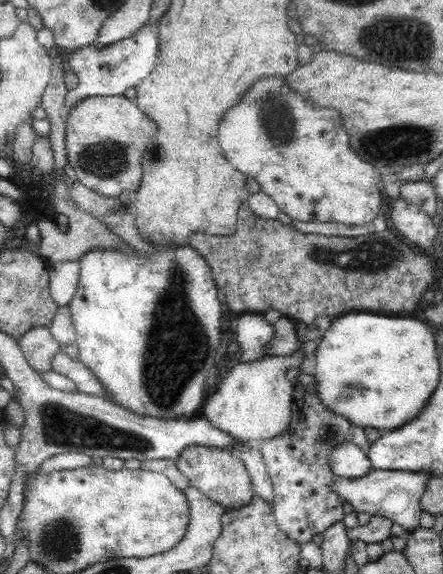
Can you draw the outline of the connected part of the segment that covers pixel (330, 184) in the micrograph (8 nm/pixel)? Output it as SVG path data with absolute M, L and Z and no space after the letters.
M277 76L261 78L245 94L247 96L239 106L233 106L223 114L217 130L218 145L225 160L239 172L257 180L260 190L278 204L280 212L292 220L303 222L339 222L359 226L369 224L383 210L384 177L377 167L353 152L349 146L349 134L337 110L319 108L315 102L297 96L297 92Z

